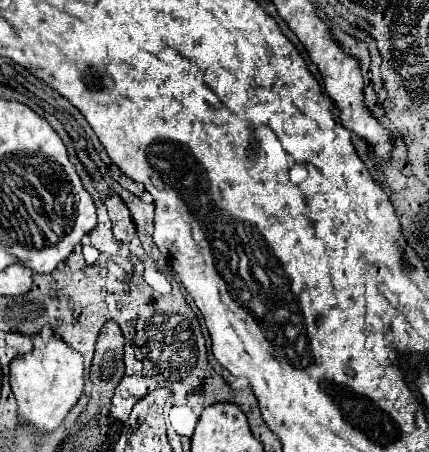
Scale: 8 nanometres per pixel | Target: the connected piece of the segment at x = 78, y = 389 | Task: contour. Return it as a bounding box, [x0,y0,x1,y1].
[9,334,83,434]

